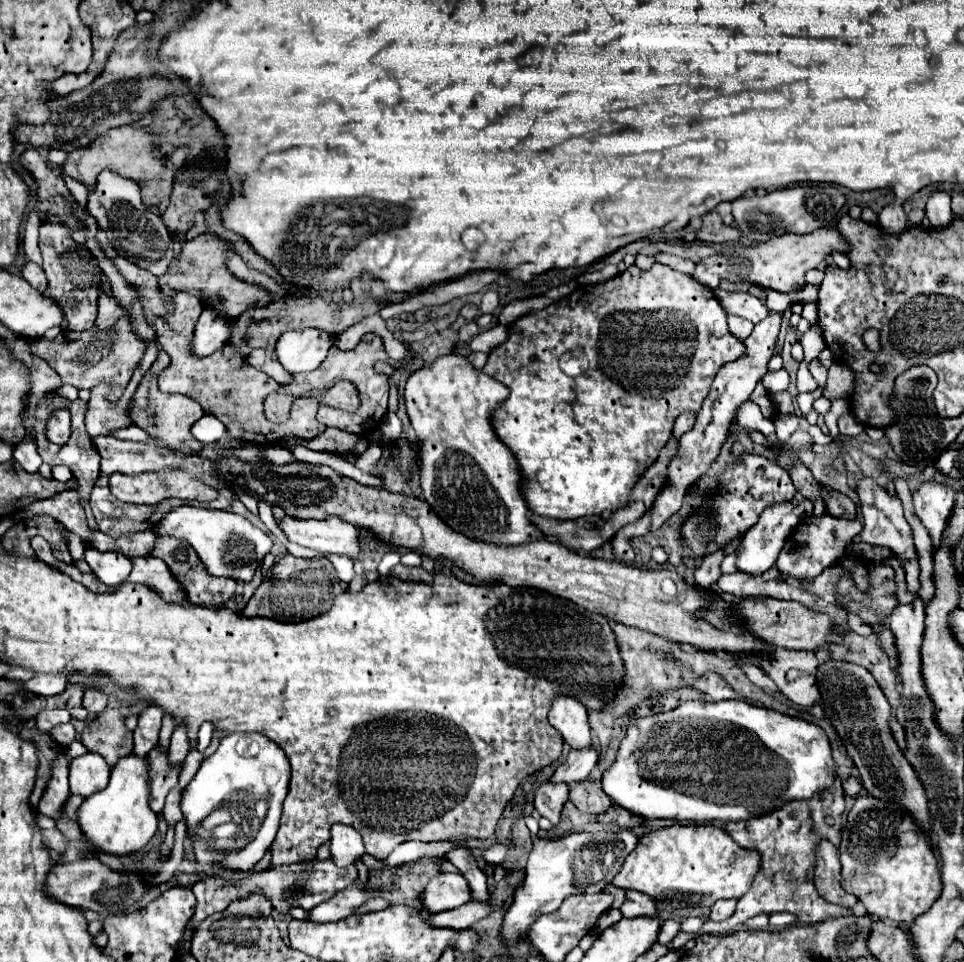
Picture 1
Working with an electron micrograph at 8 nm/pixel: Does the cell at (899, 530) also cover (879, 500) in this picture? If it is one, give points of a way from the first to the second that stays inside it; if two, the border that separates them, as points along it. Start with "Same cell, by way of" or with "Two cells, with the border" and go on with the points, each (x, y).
Same cell, by way of (894, 513)

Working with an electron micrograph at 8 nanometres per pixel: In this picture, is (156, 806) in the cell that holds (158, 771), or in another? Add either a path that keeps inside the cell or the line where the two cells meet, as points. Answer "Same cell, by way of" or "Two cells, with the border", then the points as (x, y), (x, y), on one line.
Same cell, by way of (159, 803)

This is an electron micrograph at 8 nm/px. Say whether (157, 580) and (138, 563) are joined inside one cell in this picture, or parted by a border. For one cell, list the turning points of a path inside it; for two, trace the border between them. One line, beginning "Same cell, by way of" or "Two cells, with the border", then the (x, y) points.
Same cell, by way of (148, 572)

